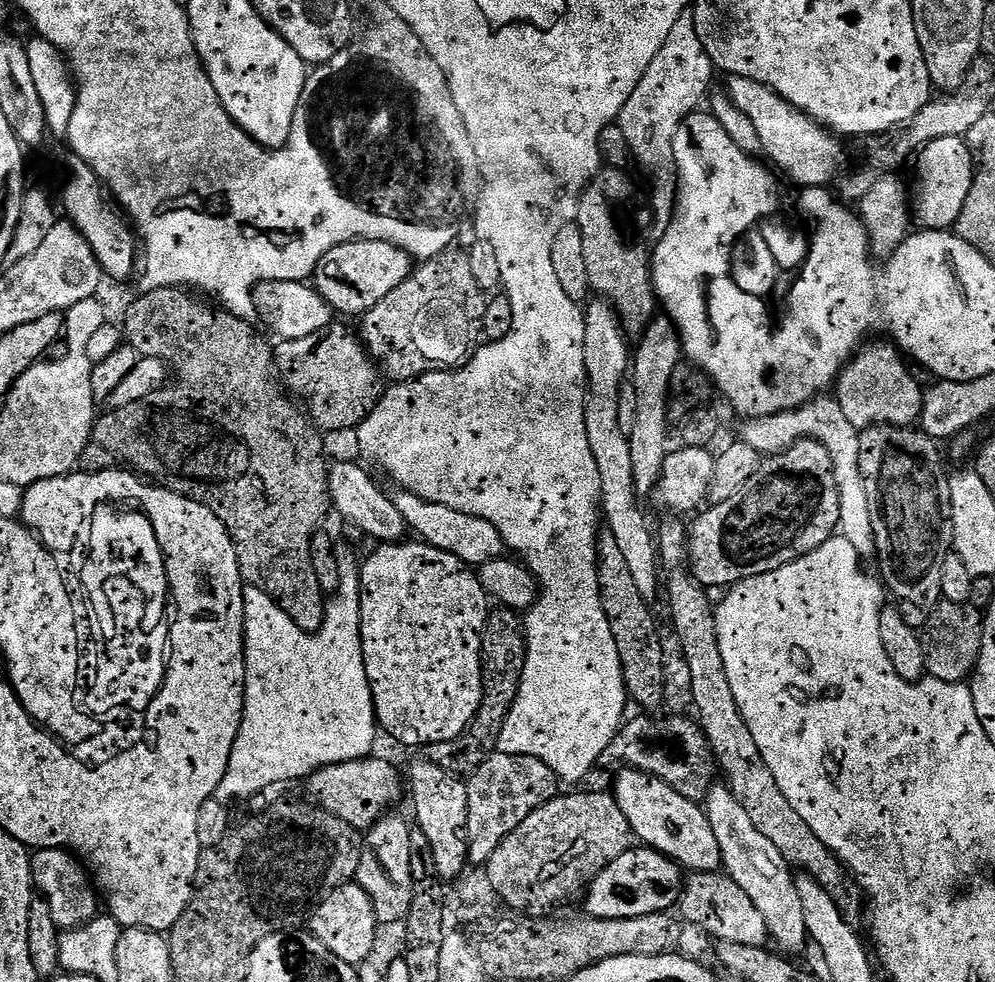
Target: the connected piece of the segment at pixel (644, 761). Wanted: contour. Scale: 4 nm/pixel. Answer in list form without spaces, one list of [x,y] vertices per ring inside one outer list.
[[[640,715],[644,716],[636,716],[633,720],[628,718],[621,723],[619,732],[606,746],[599,763],[637,768],[639,772],[657,776],[687,800],[703,801],[717,779],[718,765],[699,723],[684,716]]]

